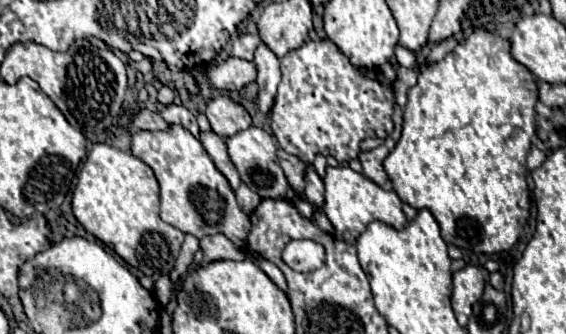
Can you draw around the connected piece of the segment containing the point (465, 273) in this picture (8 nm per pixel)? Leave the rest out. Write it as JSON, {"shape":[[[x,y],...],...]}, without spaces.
{"shape":[[[466,265],[454,273],[452,309],[456,315],[470,317],[472,305],[482,297],[486,287],[486,271],[480,265]]]}

